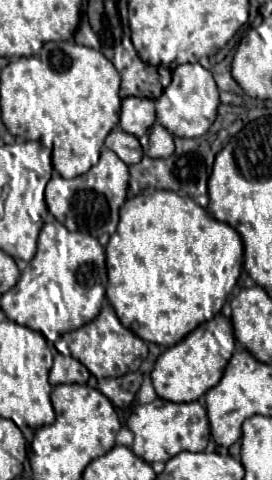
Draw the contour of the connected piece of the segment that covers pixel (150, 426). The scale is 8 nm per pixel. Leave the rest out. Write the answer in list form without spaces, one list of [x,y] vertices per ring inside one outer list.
[[[155,398],[149,404],[141,404],[133,408],[133,414],[127,420],[129,430],[133,432],[135,440],[131,450],[143,458],[145,462],[167,462],[175,454],[189,450],[189,452],[203,452],[211,438],[211,428],[205,408],[199,402],[185,402],[175,404],[163,398]]]

